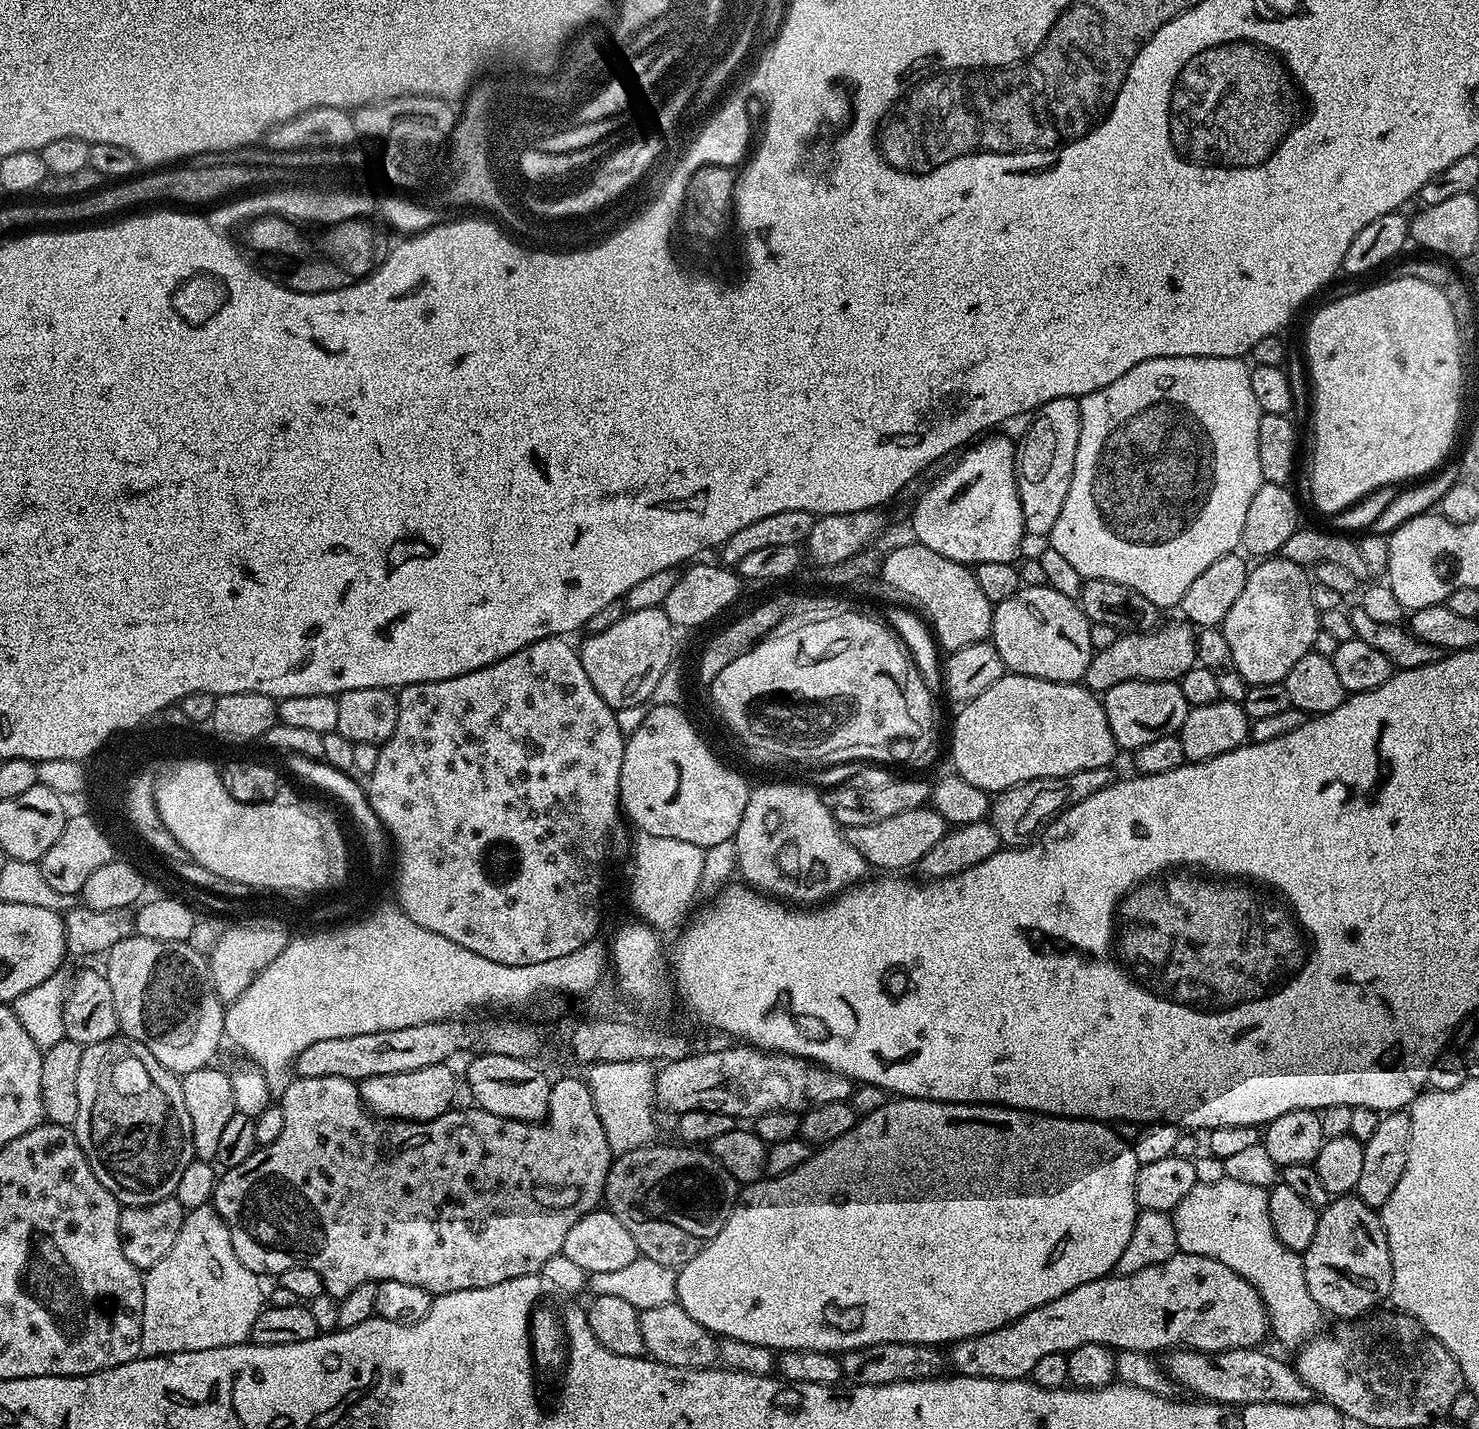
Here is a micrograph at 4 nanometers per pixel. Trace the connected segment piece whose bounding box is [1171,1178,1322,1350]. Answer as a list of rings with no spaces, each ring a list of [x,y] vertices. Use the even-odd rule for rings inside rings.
[[[1227,1178],[1219,1179],[1212,1180],[1209,1184],[1197,1182],[1190,1194],[1186,1194],[1182,1202],[1178,1202],[1176,1211],[1171,1213],[1176,1247],[1186,1254],[1202,1254],[1206,1258],[1214,1258],[1214,1262],[1222,1262],[1222,1266],[1230,1266],[1234,1274],[1246,1278],[1246,1282],[1250,1282],[1250,1286],[1254,1286],[1254,1290],[1258,1290],[1262,1298],[1268,1312],[1271,1335],[1276,1335],[1276,1340],[1282,1347],[1299,1349],[1301,1344],[1307,1344],[1322,1328],[1320,1307],[1314,1302],[1314,1298],[1310,1298],[1310,1290],[1306,1286],[1304,1257],[1301,1253],[1282,1246],[1278,1234],[1274,1234],[1274,1222],[1270,1222],[1269,1189]]]

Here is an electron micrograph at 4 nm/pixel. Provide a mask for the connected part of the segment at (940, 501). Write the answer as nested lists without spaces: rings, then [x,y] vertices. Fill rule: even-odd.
[[[991,436],[984,438],[989,440],[973,443],[957,464],[953,463],[940,479],[931,481],[921,491],[914,504],[915,543],[959,564],[1013,563],[1020,543],[1026,540],[1022,502],[1016,485],[1017,445],[1004,436]]]

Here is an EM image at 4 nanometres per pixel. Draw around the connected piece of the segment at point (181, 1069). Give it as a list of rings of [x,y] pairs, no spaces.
[[[138,935],[122,938],[106,954],[108,968],[106,975],[110,982],[110,991],[114,993],[114,1010],[118,1010],[120,1032],[130,1040],[142,1042],[162,1066],[171,1072],[183,1074],[190,1070],[207,1068],[213,1063],[216,1051],[220,1048],[220,1039],[225,1039],[225,1005],[214,990],[212,977],[208,974],[208,961],[205,953],[193,948],[188,942],[162,942],[154,938],[142,938]]]

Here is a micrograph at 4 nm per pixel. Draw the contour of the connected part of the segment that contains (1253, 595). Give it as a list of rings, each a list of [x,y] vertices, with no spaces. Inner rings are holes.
[[[1264,558],[1259,561],[1260,564],[1251,569],[1246,578],[1246,587],[1242,589],[1242,595],[1234,601],[1234,606],[1230,606],[1230,614],[1226,614],[1222,631],[1226,638],[1226,643],[1230,645],[1230,654],[1234,654],[1234,666],[1238,666],[1238,674],[1242,674],[1244,681],[1248,685],[1253,684],[1278,684],[1285,678],[1290,670],[1290,666],[1294,666],[1294,662],[1298,662],[1298,658],[1302,658],[1307,652],[1313,651],[1312,643],[1317,632],[1320,631],[1320,617],[1312,601],[1313,581],[1310,579],[1310,572],[1303,564],[1295,564],[1283,558]]]

